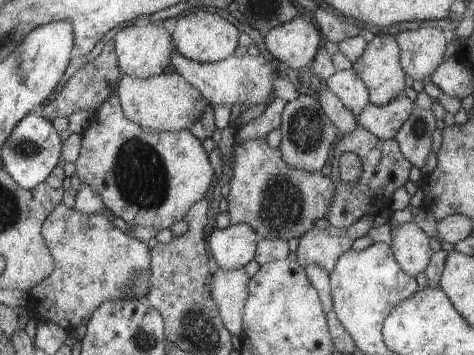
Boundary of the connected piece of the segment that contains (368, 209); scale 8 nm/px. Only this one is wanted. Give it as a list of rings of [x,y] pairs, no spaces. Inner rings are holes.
[[[358,126],[352,133],[340,136],[331,150],[329,160],[331,164],[331,178],[338,185],[338,193],[335,194],[334,204],[330,206],[327,220],[331,227],[344,229],[351,226],[362,216],[374,217],[379,213],[389,212],[392,194],[400,186],[405,186],[412,164],[402,155],[399,143],[393,139],[380,139],[368,130]],[[344,152],[352,152],[362,160],[362,173],[352,183],[346,183],[339,176],[339,157]]]

